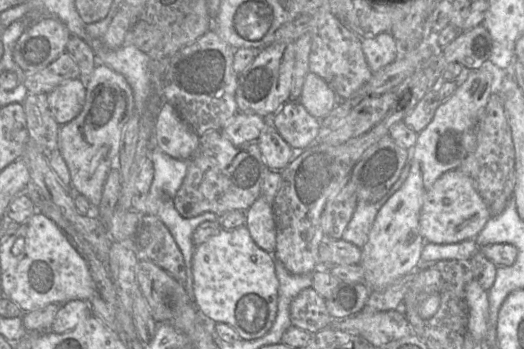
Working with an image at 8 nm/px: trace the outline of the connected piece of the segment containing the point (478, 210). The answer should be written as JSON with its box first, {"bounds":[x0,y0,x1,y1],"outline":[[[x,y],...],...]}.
{"bounds":[420,168,490,243],"outline":[[[457,168],[442,174],[427,193],[420,212],[420,233],[426,243],[458,243],[474,239],[490,218],[472,180]]]}

